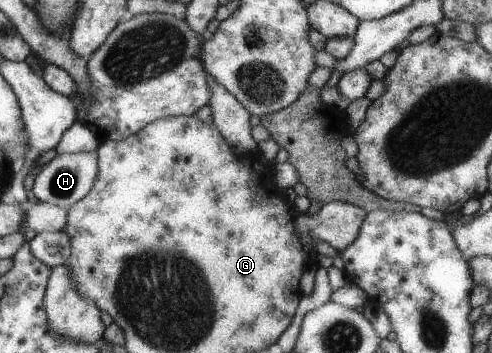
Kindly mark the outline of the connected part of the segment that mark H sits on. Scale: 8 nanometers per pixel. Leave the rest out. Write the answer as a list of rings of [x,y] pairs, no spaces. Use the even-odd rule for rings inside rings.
[[[95,151],[55,155],[35,175],[33,187],[31,187],[33,197],[37,201],[41,201],[41,203],[49,203],[53,207],[61,207],[61,209],[67,210],[73,203],[84,197],[87,191],[93,186],[97,172],[96,160]]]

